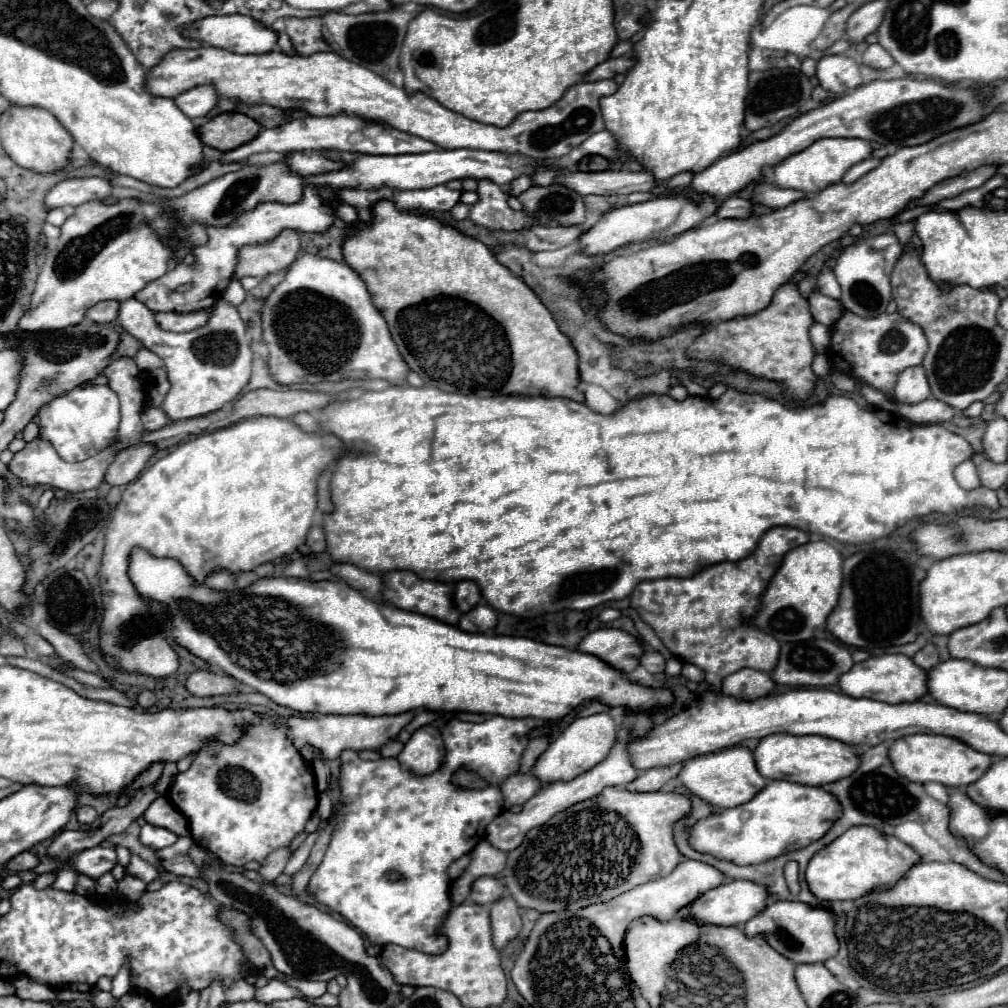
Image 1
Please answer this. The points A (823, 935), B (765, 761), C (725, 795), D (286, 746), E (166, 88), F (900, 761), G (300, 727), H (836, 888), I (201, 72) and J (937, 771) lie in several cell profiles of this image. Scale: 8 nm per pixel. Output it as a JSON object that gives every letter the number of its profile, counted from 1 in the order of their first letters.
{"A":1,"B":2,"C":3,"D":4,"E":5,"F":6,"G":7,"H":8,"I":5,"J":6}

